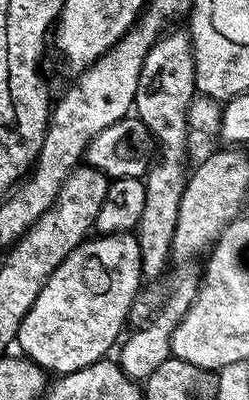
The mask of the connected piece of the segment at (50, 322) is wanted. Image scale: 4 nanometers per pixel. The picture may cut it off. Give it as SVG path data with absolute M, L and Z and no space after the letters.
M135 233L89 237L81 246L74 248L74 252L70 252L70 256L66 256L66 260L58 264L58 268L54 268L42 292L38 292L38 300L34 300L30 312L26 312L16 333L19 353L41 366L45 372L56 376L69 374L78 368L86 368L101 361L107 355L104 353L112 345L112 349L117 345L121 337L120 329L123 328L124 321L129 321L132 303L137 301L139 294L136 293L139 292L140 286L142 287L140 241Z

